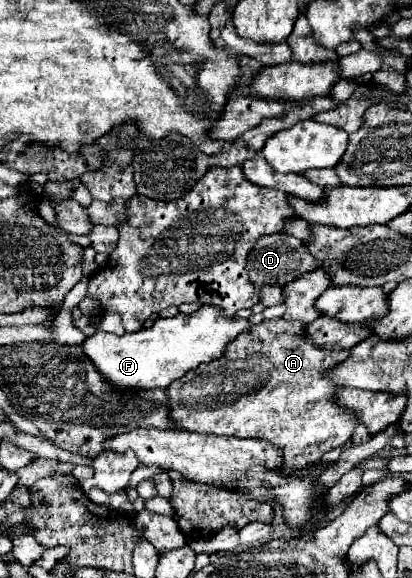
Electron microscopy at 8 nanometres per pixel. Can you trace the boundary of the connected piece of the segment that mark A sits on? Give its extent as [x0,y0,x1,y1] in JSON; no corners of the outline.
[166,317,358,477]

